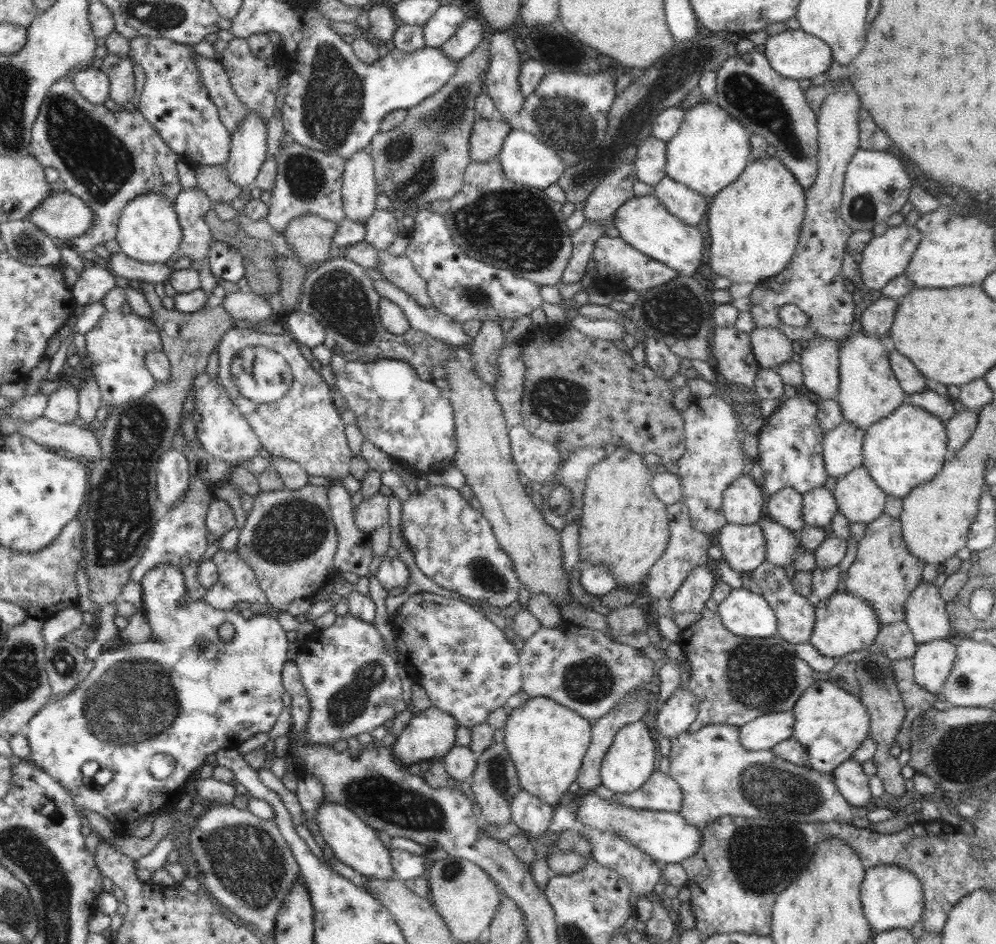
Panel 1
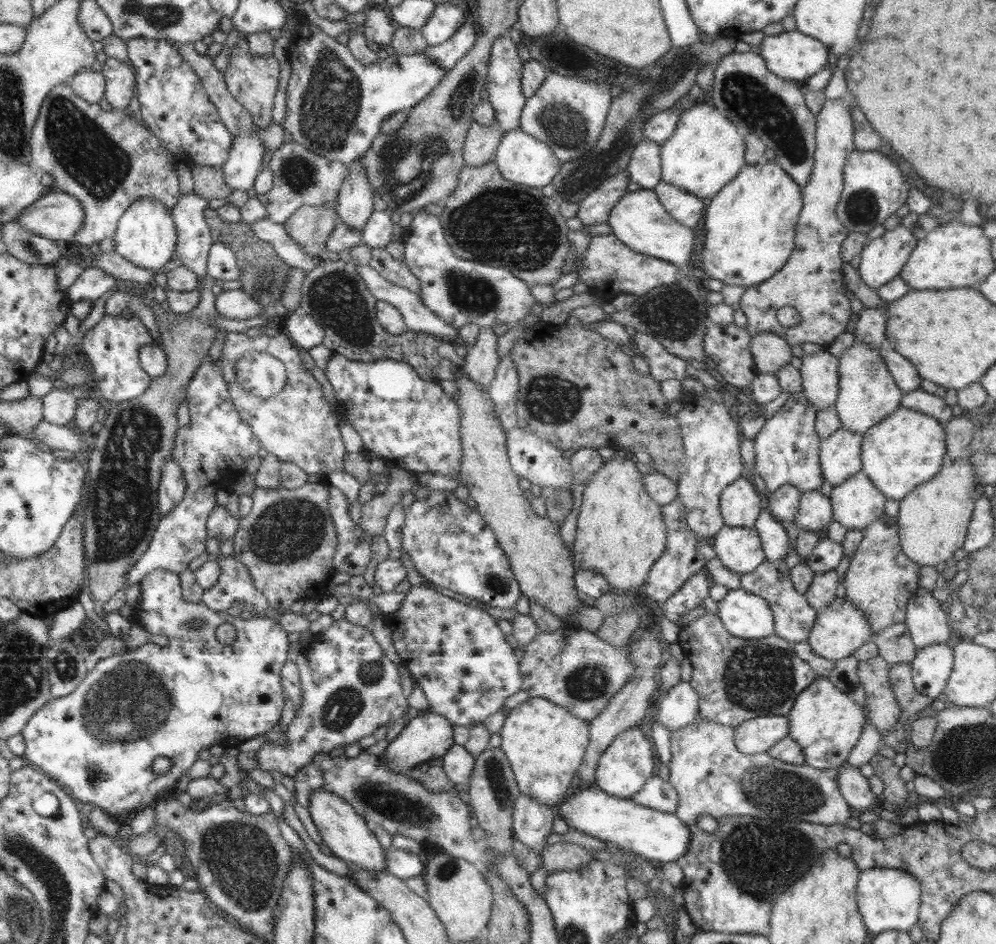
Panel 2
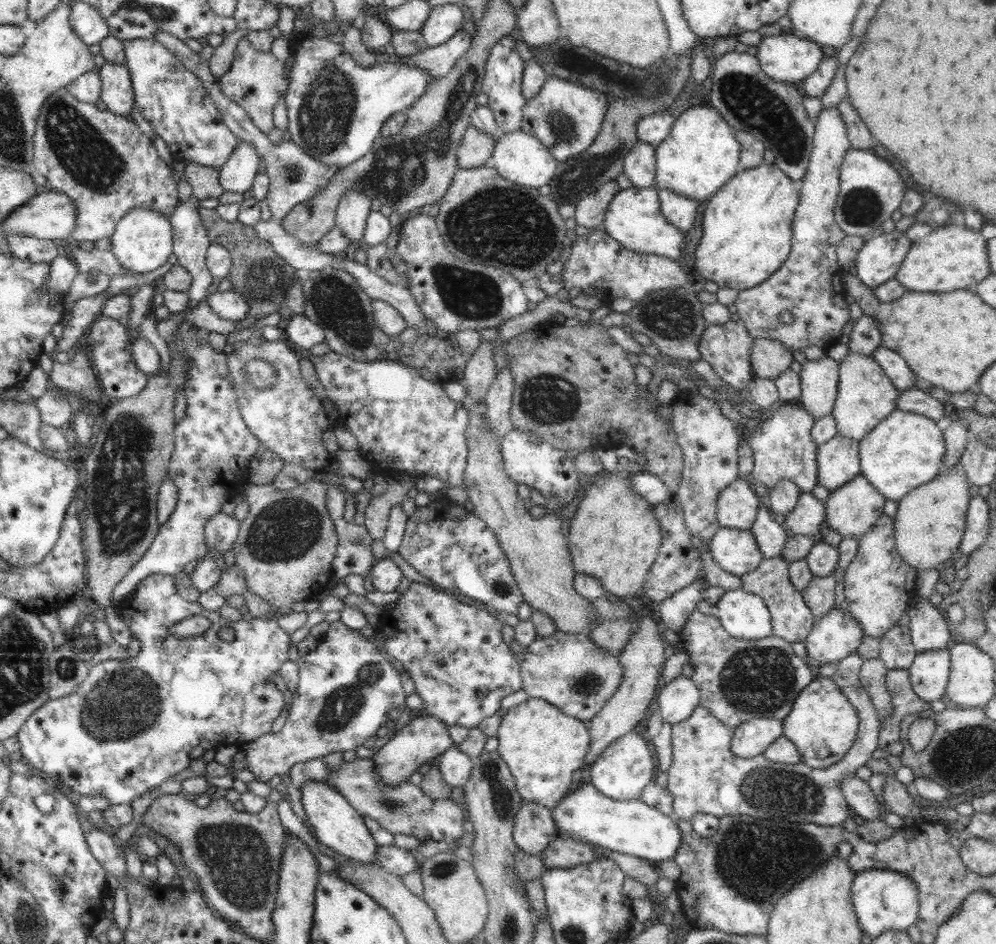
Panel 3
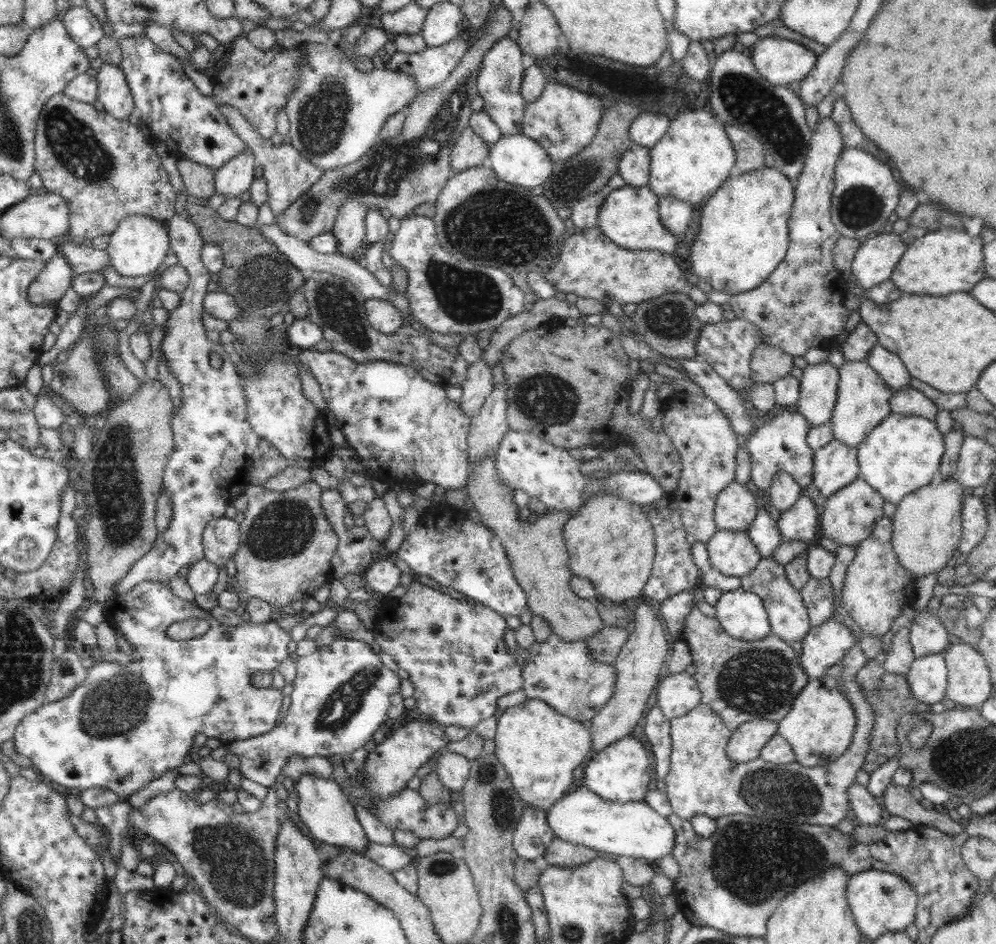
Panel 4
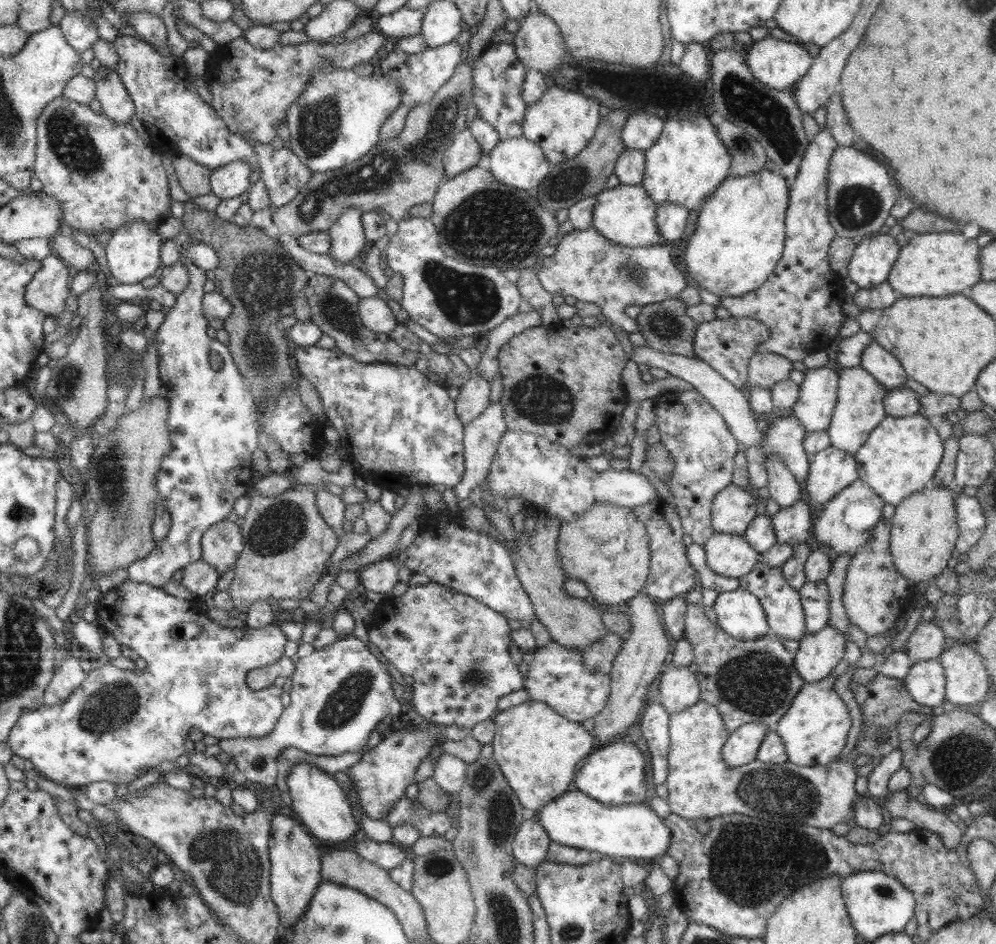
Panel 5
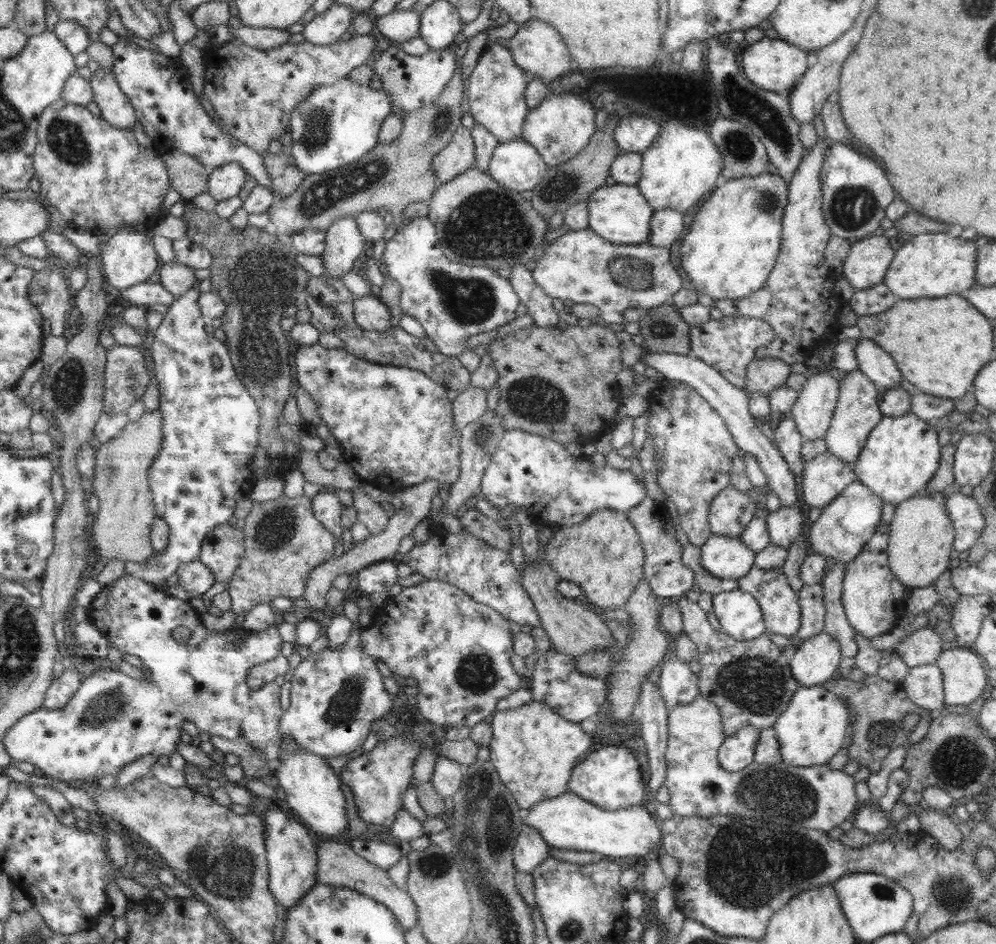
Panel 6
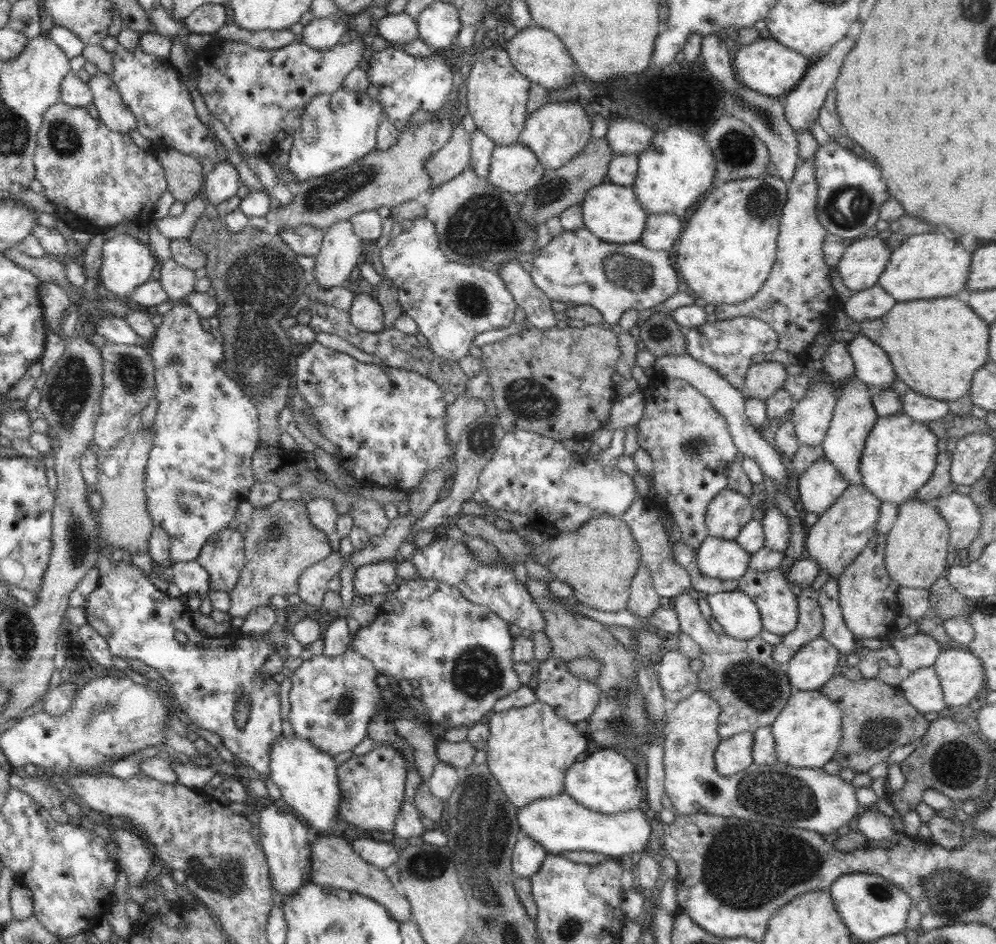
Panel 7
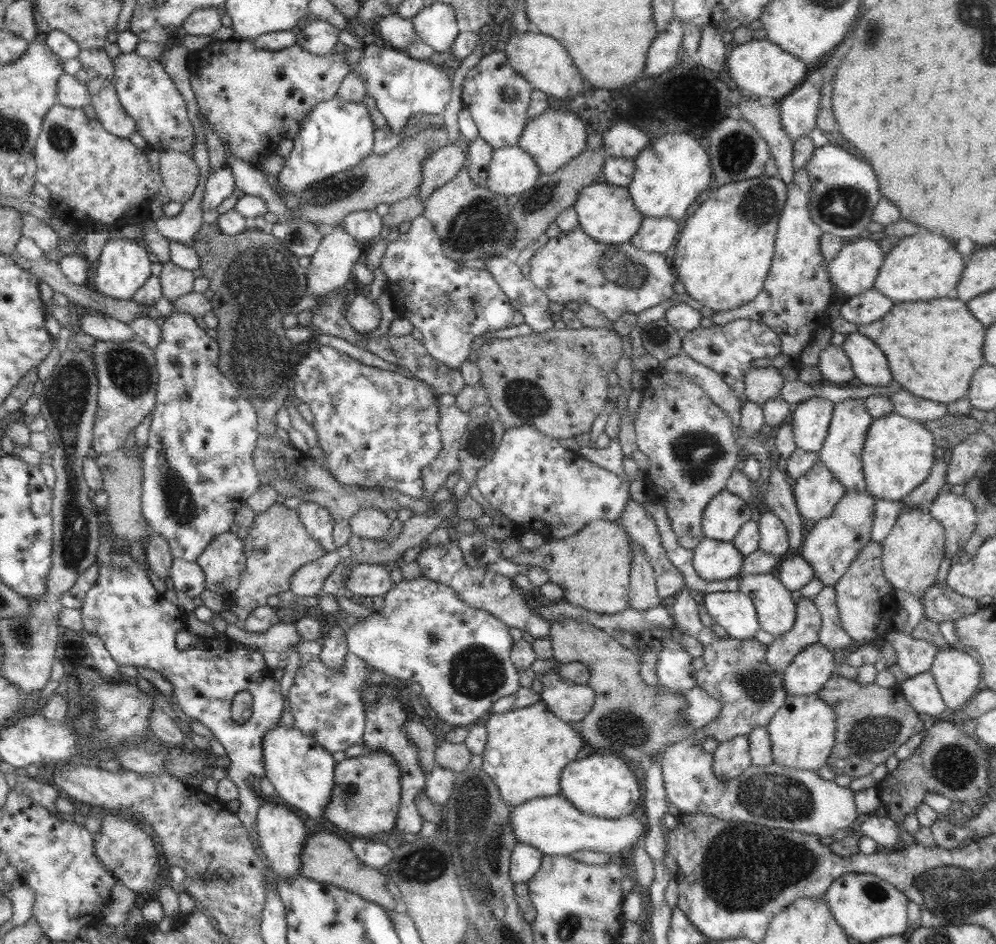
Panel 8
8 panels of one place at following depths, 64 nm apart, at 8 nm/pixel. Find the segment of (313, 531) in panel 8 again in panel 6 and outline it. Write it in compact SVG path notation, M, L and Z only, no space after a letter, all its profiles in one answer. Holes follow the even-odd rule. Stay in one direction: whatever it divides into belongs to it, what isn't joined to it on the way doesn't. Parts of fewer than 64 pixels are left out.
M327 488L320 490L320 492L312 498L312 511L314 511L316 519L336 537L333 552L333 556L336 558L348 550L341 539L343 507L342 502L338 499L338 494L331 493Z

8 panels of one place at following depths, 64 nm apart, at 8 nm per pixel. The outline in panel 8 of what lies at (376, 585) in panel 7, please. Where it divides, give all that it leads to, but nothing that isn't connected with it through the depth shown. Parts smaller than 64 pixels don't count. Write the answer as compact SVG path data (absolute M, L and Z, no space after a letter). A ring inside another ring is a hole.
M374 563L354 566L346 584L346 596L359 595L366 601L371 597L384 597L394 586L386 565Z

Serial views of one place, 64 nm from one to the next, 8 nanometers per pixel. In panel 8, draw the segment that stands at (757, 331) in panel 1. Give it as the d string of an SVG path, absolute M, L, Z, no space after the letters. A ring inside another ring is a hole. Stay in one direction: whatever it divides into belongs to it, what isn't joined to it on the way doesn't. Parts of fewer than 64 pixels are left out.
M751 366L745 378L745 400L762 406L768 399L781 392L784 381L780 369L775 366Z

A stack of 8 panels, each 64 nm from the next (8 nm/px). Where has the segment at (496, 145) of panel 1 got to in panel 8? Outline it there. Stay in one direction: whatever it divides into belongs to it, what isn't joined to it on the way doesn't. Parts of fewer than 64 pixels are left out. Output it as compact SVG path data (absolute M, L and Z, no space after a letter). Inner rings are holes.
M460 133L455 142L449 142L423 162L423 182L418 198L430 196L434 190L450 183L467 166L469 141Z

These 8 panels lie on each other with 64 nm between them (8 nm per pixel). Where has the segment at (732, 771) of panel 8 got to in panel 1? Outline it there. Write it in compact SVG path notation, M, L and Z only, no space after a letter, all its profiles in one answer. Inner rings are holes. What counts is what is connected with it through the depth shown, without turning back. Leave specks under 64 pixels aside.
M794 711L758 716L740 727L740 743L750 751L768 750L793 737Z

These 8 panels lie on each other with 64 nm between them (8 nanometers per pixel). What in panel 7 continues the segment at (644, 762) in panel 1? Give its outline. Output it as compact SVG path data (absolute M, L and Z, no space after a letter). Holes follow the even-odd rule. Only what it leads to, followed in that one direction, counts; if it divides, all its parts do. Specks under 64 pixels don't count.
M596 747L591 749L591 752L583 761L574 761L565 771L564 776L564 792L568 793L570 797L576 799L578 803L582 803L584 807L588 807L594 811L598 811L607 815L638 809L644 805L644 792L640 787L640 780L636 775L636 768L634 764L624 757L618 750L600 748L598 752L594 752Z

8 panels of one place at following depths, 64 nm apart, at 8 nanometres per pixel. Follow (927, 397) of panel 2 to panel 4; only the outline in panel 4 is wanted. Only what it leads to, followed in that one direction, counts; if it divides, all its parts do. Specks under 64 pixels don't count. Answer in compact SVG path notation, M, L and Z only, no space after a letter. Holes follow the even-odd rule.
M910 386L898 391L894 390L889 401L892 413L923 416L931 421L936 421L936 416L938 416L938 405L924 396L920 390Z

